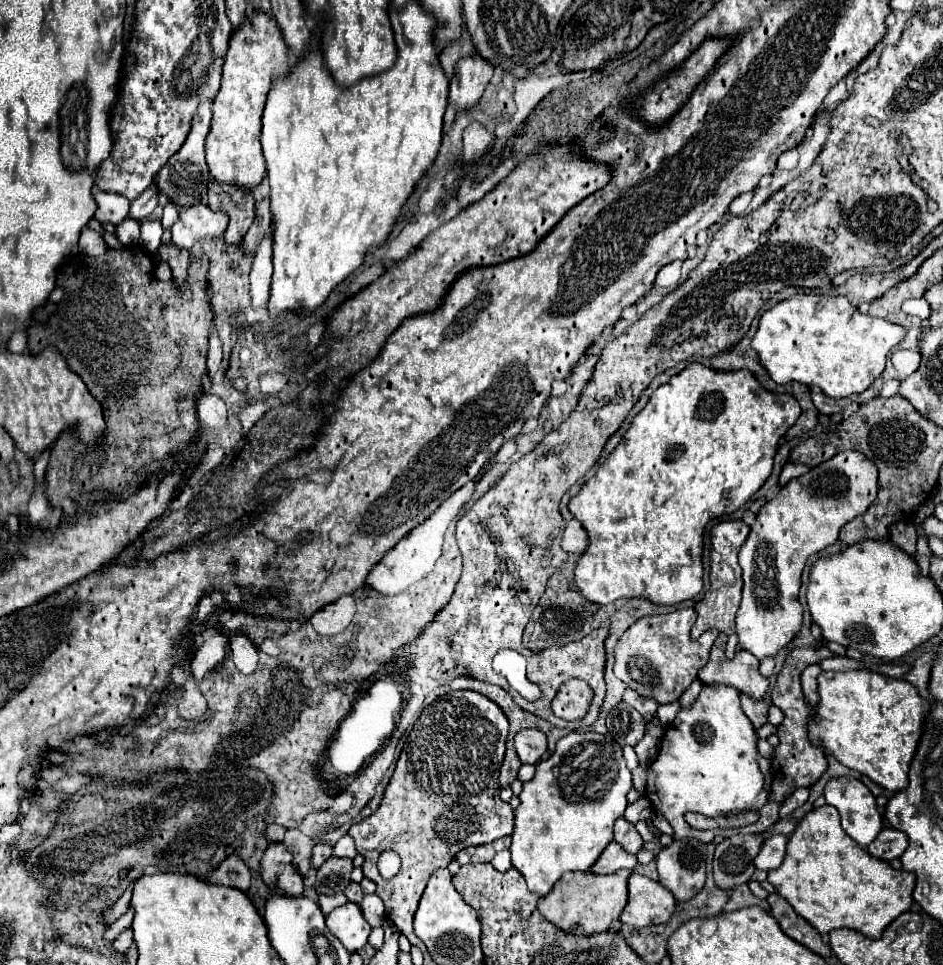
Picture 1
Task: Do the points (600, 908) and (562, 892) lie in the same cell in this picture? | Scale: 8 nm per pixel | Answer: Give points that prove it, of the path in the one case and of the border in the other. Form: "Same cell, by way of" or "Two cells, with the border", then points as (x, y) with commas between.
Same cell, by way of (583, 895)

